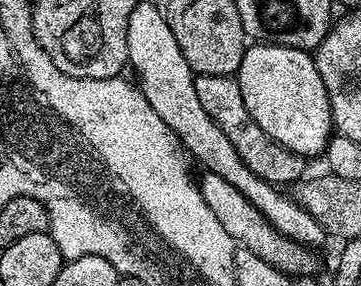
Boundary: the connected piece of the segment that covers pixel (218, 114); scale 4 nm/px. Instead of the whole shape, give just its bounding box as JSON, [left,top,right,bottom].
[194,75,305,186]

